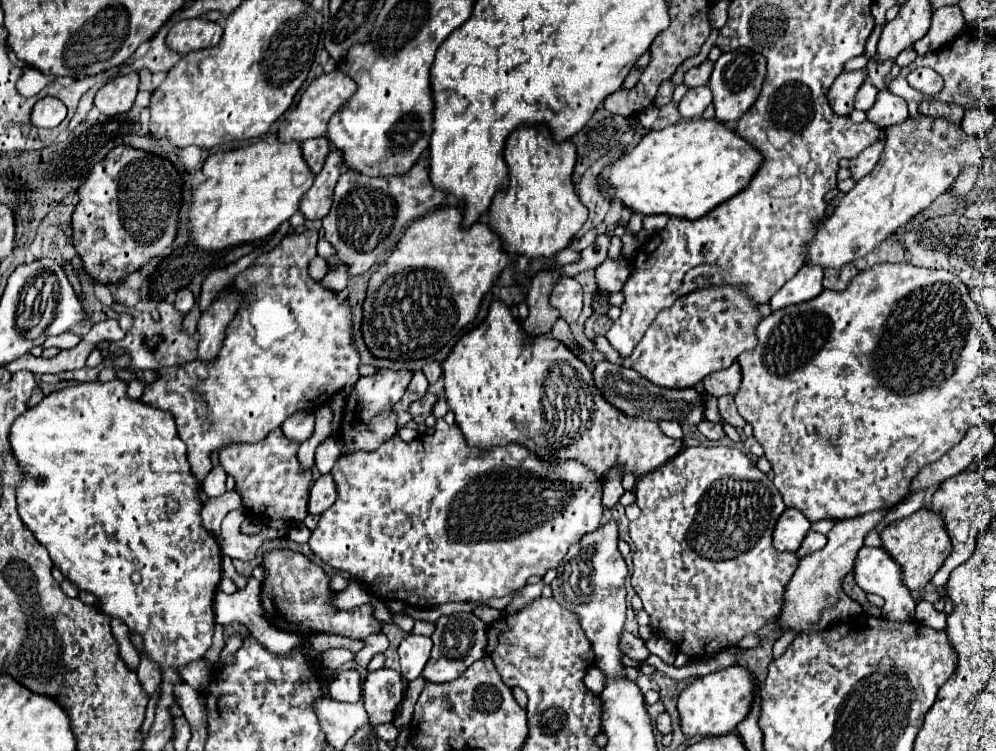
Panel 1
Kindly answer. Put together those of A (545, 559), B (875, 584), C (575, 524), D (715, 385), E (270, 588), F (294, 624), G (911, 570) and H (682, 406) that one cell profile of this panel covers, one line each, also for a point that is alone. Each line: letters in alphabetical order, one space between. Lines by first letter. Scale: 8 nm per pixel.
A C
B
D
E F
G
H

